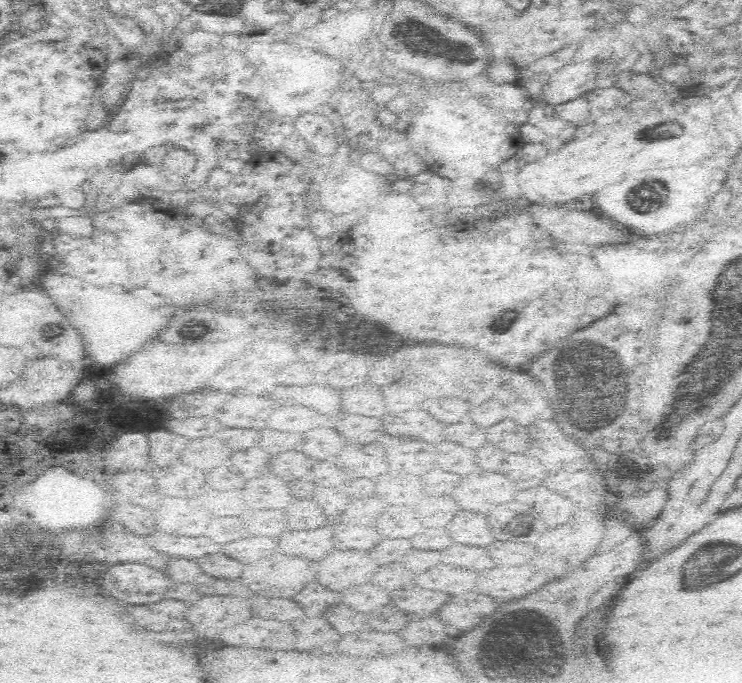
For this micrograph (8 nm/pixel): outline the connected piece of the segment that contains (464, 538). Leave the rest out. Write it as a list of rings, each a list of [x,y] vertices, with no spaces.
[[[458,512],[452,524],[448,526],[452,532],[454,542],[468,544],[468,546],[488,547],[494,542],[493,532],[486,518],[474,512]]]

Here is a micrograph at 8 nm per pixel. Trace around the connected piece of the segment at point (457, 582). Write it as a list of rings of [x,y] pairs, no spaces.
[[[437,562],[432,570],[424,574],[416,574],[414,580],[422,588],[438,588],[440,592],[448,592],[452,596],[464,594],[468,590],[474,590],[478,572],[474,570],[462,570],[462,567],[454,568],[452,565]]]

